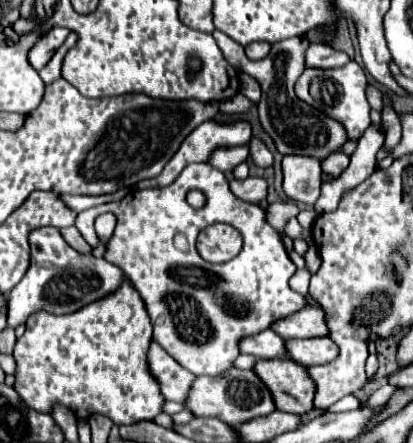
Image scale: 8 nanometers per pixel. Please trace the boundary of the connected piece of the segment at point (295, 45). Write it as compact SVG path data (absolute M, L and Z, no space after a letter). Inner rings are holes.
M305 36L277 42L273 44L271 54L263 58L263 62L251 62L243 58L243 72L251 72L251 76L261 84L259 120L267 134L273 138L277 150L283 156L299 154L325 160L329 154L333 154L333 150L339 150L339 146L343 146L347 138L343 138L343 128L337 122L327 122L327 116L323 116L323 112L311 108L309 104L303 104L293 92L297 76L301 76L301 72L305 70L307 46L309 42Z

